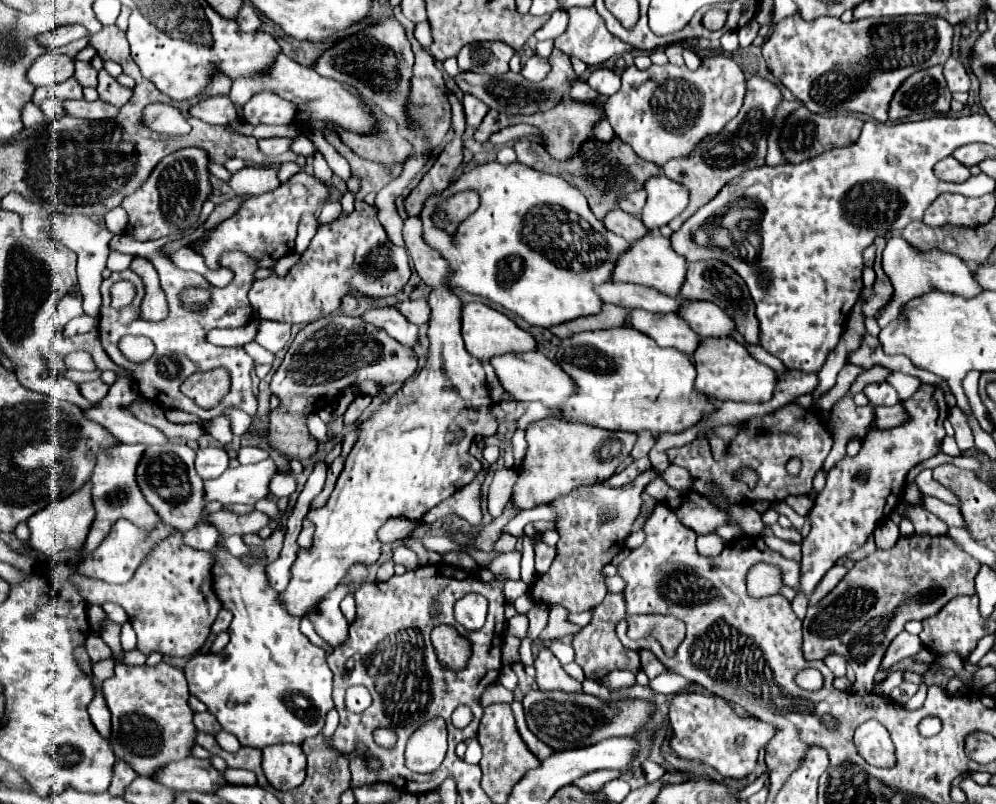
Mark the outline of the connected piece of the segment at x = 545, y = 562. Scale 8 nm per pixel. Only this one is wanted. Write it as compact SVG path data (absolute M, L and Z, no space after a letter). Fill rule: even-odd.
M538 543L534 547L536 551L536 571L538 573L546 573L554 561L554 555L556 555L556 549L554 547L548 547L544 543Z

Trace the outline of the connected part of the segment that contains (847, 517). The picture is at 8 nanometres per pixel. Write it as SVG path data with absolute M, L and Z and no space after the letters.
M924 385L912 401L904 401L904 407L912 413L912 421L892 429L872 431L856 457L844 457L844 461L826 475L826 487L816 497L808 515L812 529L802 541L800 595L808 597L834 561L864 545L878 523L900 503L910 469L940 451L940 443L946 436L944 421L949 414L944 392L934 385Z

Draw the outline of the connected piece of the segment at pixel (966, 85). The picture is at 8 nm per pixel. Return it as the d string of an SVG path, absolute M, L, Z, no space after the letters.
M950 57L946 63L944 63L944 77L948 81L948 89L954 93L954 91L968 91L970 89L970 77L962 65L960 59L956 57Z

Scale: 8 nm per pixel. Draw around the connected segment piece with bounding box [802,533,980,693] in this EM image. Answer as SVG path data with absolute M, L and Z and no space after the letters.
M910 535L900 537L898 543L886 551L874 551L866 559L858 561L846 577L816 605L808 607L806 619L802 621L802 655L806 661L824 659L826 655L838 653L848 659L856 673L856 685L864 685L864 693L874 687L874 675L880 669L882 657L892 639L904 629L910 619L926 619L936 615L950 599L958 595L974 595L974 577L980 569L980 561L970 557L950 535Z

